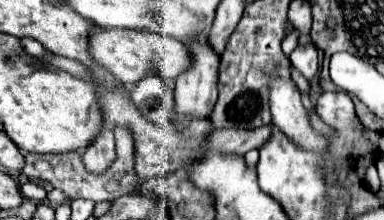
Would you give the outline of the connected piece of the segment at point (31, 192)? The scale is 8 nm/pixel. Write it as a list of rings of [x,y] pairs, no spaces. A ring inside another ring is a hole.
[[[32,180],[22,182],[22,184],[20,184],[20,192],[24,194],[24,198],[34,200],[34,202],[44,202],[44,200],[46,200],[46,190],[40,188],[38,184],[34,184]]]

